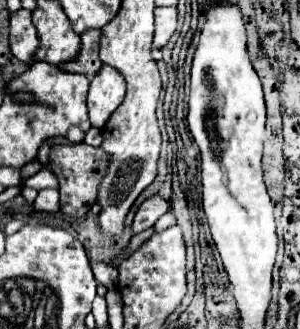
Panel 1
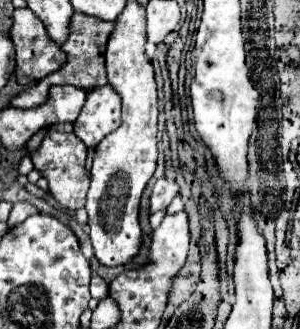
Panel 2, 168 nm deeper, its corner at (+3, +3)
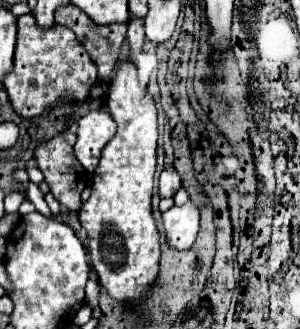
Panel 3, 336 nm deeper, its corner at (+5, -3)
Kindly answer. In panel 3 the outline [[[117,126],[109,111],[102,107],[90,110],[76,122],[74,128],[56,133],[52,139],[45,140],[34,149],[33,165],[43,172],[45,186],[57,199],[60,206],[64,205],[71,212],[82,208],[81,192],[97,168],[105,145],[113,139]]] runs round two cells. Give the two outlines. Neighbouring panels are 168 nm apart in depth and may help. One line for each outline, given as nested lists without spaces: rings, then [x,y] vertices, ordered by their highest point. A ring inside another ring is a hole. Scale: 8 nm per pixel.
[[[102,107],[90,110],[75,124],[77,142],[74,155],[81,165],[92,175],[97,168],[105,145],[113,139],[117,126],[109,111]]]
[[[69,128],[56,133],[52,139],[45,140],[34,149],[33,165],[43,172],[45,186],[49,187],[50,193],[57,199],[60,206],[64,205],[71,212],[78,212],[82,208],[81,192],[90,180],[91,175],[78,163],[74,155],[74,146],[77,142],[75,128]]]

